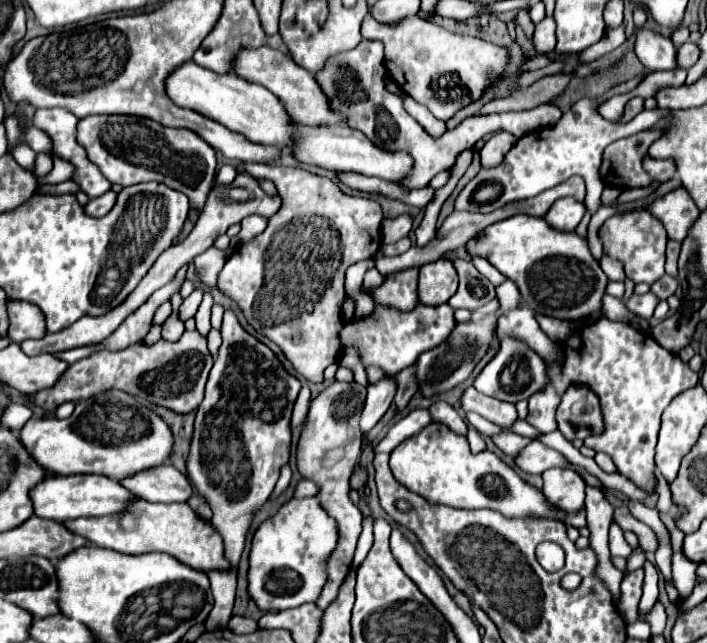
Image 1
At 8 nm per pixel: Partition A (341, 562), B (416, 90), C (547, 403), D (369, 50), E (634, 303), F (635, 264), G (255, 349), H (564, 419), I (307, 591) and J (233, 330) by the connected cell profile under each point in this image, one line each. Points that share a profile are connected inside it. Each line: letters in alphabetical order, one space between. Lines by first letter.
A
B
C
D
E
F
G J
H
I

